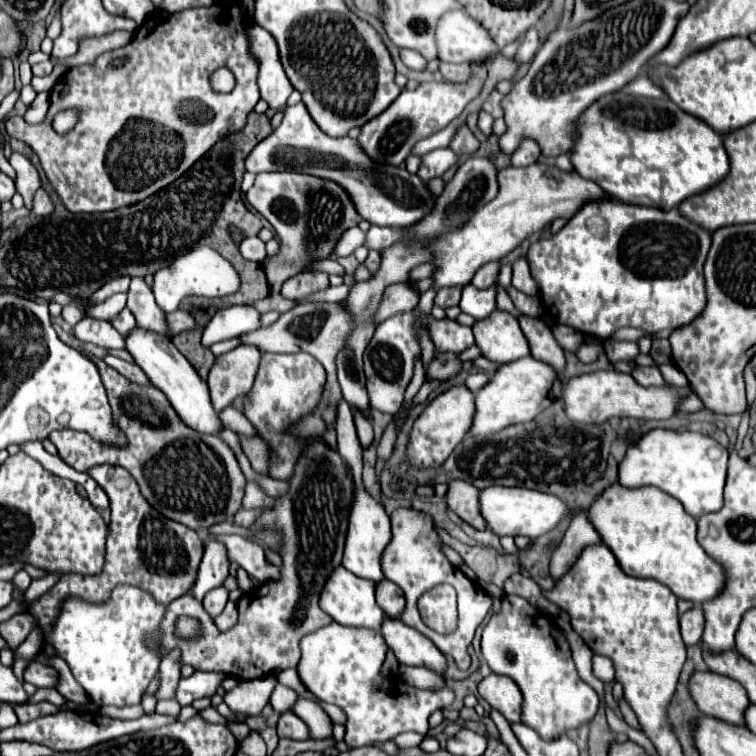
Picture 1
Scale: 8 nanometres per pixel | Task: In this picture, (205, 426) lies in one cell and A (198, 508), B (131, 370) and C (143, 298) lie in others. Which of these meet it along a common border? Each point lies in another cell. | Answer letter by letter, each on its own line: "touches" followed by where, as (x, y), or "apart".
A: touches (179, 415)
B: touches (143, 372)
C: touches (153, 332)

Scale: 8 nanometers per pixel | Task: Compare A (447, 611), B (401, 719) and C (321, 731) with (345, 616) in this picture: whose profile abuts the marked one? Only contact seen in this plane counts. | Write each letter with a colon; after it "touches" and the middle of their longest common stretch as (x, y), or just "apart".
A: apart
B: touches (355, 627)
C: apart

